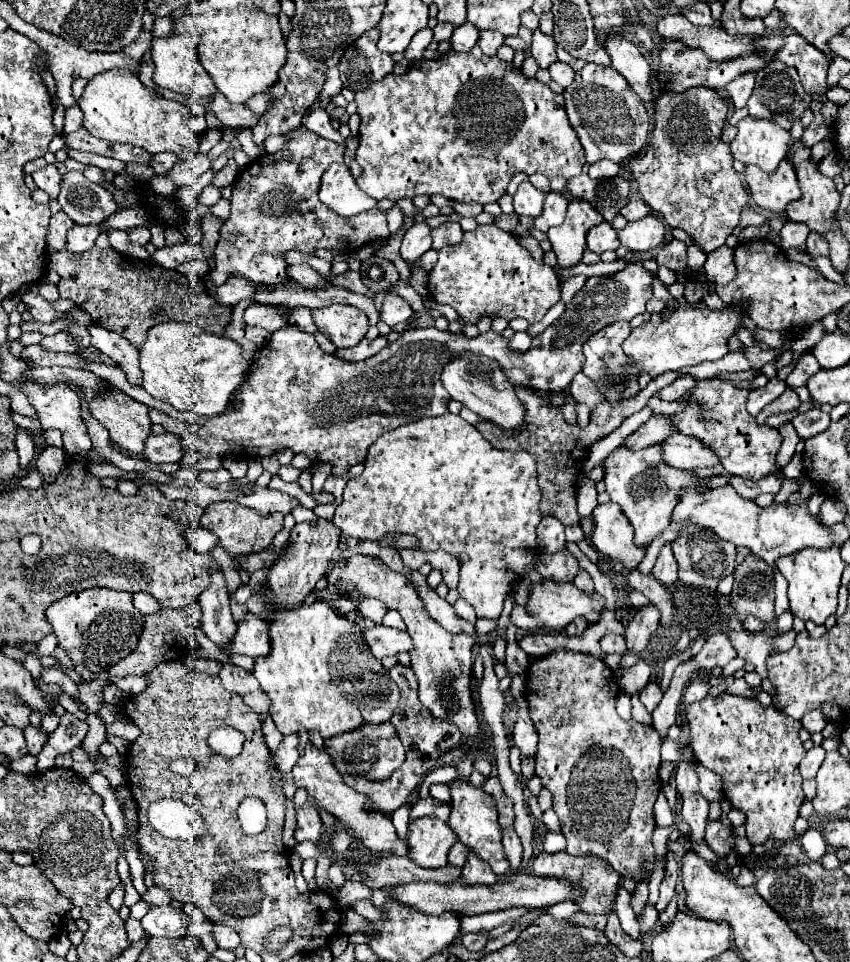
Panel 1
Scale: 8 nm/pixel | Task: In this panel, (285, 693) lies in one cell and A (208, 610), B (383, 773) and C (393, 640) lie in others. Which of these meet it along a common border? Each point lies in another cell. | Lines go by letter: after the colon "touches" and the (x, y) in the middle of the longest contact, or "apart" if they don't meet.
A: apart
B: touches (356, 728)
C: touches (368, 646)

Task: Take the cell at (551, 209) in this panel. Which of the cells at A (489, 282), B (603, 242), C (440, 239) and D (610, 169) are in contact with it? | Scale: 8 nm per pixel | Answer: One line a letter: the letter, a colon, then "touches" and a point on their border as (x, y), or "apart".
A: apart
B: apart
C: apart
D: apart

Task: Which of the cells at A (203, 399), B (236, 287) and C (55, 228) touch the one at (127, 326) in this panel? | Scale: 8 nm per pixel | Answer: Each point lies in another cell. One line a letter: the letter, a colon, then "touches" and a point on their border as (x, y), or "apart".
A: touches (183, 322)
B: touches (221, 303)
C: touches (55, 252)

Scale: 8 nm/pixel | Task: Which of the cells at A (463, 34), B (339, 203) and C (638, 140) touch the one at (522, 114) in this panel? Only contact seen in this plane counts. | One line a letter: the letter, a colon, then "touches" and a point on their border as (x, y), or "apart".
A: touches (464, 51)
B: touches (364, 192)
C: touches (574, 130)

